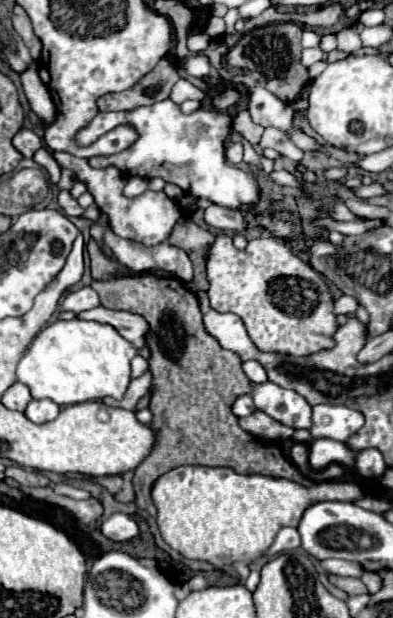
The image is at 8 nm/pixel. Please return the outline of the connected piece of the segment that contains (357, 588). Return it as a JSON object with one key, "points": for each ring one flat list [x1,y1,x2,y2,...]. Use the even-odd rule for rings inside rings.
{"points":[[330,574,328,576,328,580,334,584,334,586,338,586,340,590,344,590,346,594,368,594,368,588,362,584,362,580,360,578,344,578,344,576,334,576,334,574]]}

